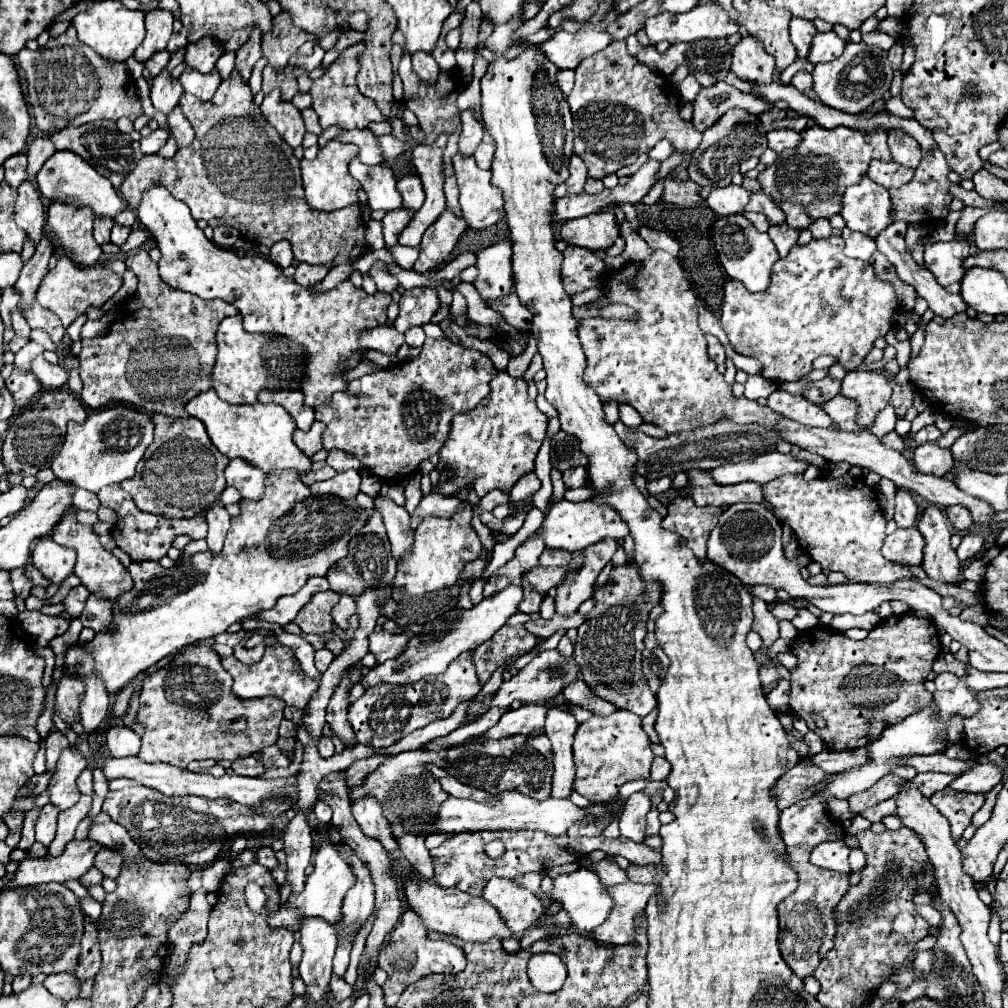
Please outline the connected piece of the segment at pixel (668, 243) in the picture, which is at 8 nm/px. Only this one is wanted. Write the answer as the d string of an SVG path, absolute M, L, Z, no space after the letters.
M641 227L639 229L639 235L647 241L647 245L651 249L663 249L663 251L667 251L667 253L671 253L671 255L677 257L679 243L669 233L657 231L657 229L651 229L651 227Z

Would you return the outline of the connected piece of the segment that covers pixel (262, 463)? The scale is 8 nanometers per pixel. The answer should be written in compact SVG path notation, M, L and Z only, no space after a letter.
M215 389L199 393L185 405L185 411L191 417L203 421L213 445L223 455L239 455L239 459L249 461L257 469L271 473L277 469L297 469L307 471L311 467L311 459L297 449L291 441L291 431L295 429L293 417L281 405L231 405L225 403Z

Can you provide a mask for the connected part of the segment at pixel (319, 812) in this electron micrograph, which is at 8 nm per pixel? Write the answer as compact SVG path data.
M317 801L315 803L315 807L313 807L313 813L315 813L315 817L321 821L321 823L329 823L331 821L331 807L327 805L327 803L323 803L323 801Z

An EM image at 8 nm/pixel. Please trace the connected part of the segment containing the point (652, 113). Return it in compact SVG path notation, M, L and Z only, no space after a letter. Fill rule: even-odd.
M613 41L613 45L601 53L579 63L575 69L575 87L567 101L575 123L575 155L585 161L589 177L603 179L623 165L631 165L641 153L651 151L657 141L671 139L675 151L683 151L687 157L666 176L661 199L675 207L695 207L701 203L697 195L701 187L687 175L689 155L701 143L701 133L693 123L679 117L679 99L667 77L633 61L625 49L625 41Z

